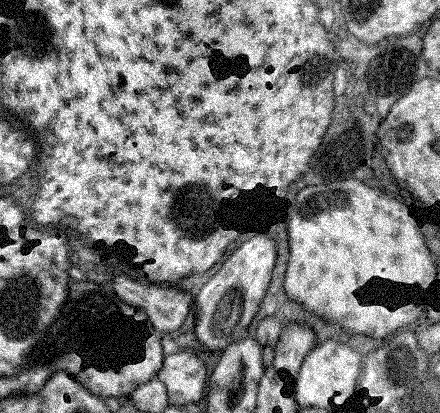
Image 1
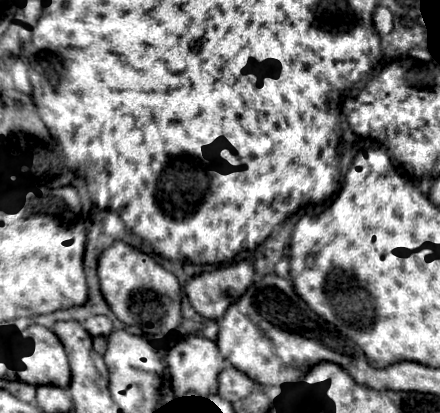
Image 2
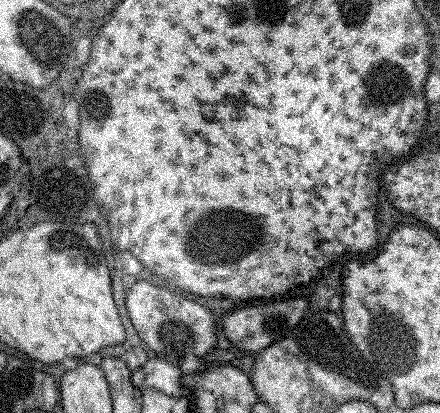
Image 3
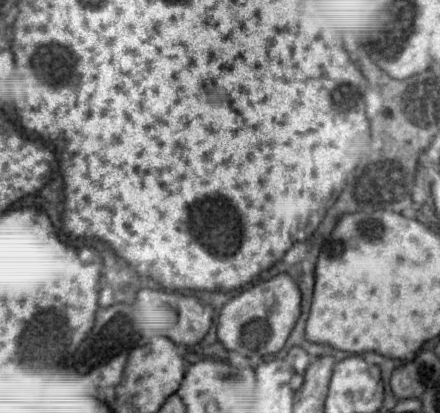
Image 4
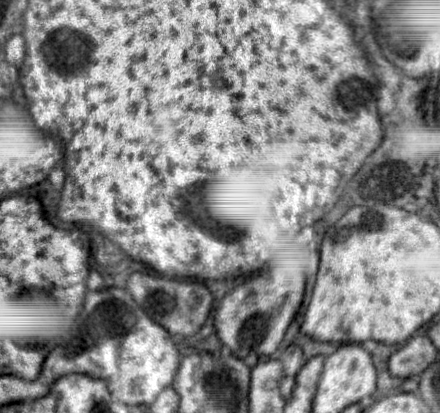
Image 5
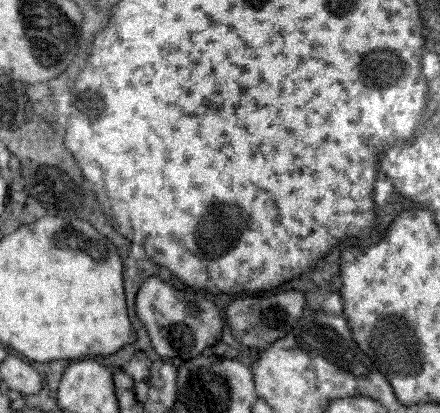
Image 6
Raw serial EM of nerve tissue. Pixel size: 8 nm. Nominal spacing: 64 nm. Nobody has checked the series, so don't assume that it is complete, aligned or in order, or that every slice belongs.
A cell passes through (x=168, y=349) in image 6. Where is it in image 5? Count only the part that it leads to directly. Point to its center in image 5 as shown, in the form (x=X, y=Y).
(x=260, y=314)

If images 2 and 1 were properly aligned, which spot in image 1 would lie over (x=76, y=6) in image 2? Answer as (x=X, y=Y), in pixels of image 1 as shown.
(x=293, y=15)

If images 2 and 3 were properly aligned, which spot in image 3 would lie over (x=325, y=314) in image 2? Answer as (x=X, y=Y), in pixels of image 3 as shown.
(x=364, y=351)

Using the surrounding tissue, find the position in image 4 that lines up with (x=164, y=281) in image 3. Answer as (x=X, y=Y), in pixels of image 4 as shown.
(x=259, y=273)

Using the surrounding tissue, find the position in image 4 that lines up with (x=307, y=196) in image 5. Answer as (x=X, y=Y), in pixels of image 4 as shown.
(x=300, y=211)

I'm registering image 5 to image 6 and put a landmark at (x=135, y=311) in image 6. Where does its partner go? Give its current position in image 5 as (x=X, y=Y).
(x=305, y=298)

